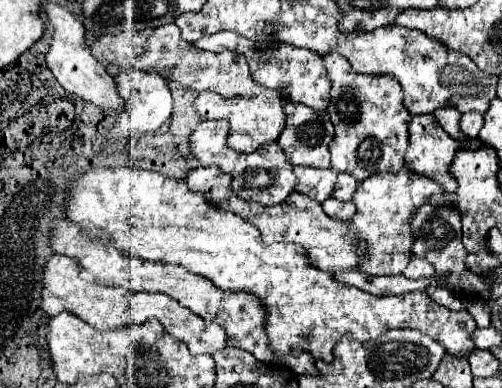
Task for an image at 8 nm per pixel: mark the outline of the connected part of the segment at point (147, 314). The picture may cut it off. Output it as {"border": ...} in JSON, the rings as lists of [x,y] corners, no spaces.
{"border":[[[52,256],[48,260],[48,266],[44,268],[44,290],[42,290],[42,310],[48,316],[56,316],[60,312],[72,312],[90,326],[98,330],[116,330],[120,326],[130,324],[142,324],[150,318],[156,318],[164,330],[180,340],[186,342],[190,354],[214,354],[226,348],[228,336],[224,334],[224,328],[216,322],[206,322],[204,318],[196,316],[192,310],[184,308],[176,300],[168,298],[166,294],[152,294],[152,292],[136,292],[126,288],[114,288],[114,286],[98,286],[90,284],[80,278],[80,264],[74,258],[68,256]]]}

